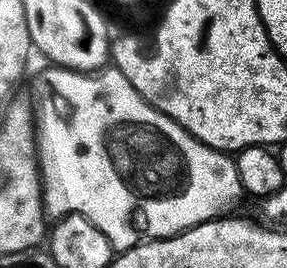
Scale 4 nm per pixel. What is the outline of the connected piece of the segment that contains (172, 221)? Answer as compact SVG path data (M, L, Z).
M56 64L50 65L48 68L50 70L45 70L38 76L37 87L33 90L34 96L37 97L37 102L35 101L37 164L41 168L43 205L46 215L59 219L65 217L66 214L81 214L87 220L91 220L91 224L95 224L95 228L99 228L99 232L103 232L103 236L107 236L114 251L122 252L139 245L146 239L170 238L176 234L182 234L184 230L190 230L201 222L211 222L214 218L222 217L226 212L232 211L229 209L236 204L237 197L242 197L243 191L236 161L226 151L216 150L195 140L195 136L188 134L175 120L171 120L171 116L159 112L150 102L143 100L143 96L139 96L139 92L135 92L135 88L127 80L127 76L123 76L123 72L119 72L116 68L101 68L96 72L66 70L64 66Z

